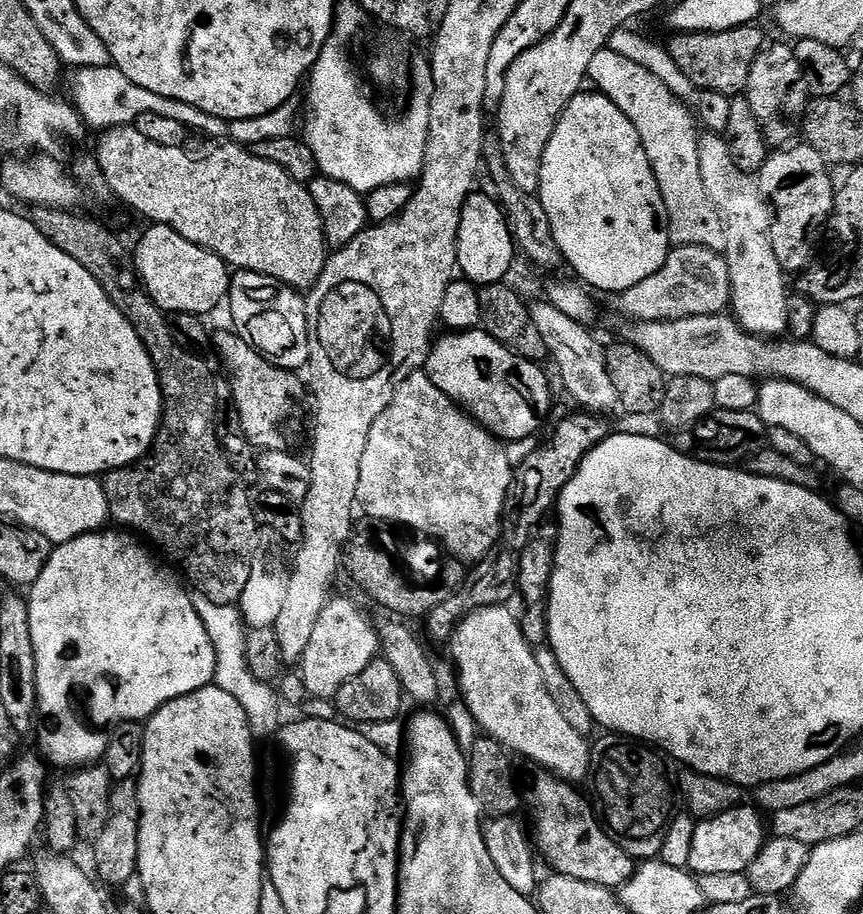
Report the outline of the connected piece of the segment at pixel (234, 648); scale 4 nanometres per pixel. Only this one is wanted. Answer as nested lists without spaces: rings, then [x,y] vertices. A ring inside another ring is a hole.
[[[199,597],[195,599],[195,608],[199,617],[202,618],[206,632],[214,643],[216,658],[216,679],[215,687],[218,687],[226,694],[232,694],[238,704],[246,713],[247,722],[250,723],[252,735],[255,739],[262,740],[277,733],[282,719],[280,720],[280,708],[282,701],[277,689],[272,684],[266,684],[251,674],[249,663],[245,656],[245,642],[247,631],[239,609],[231,604],[218,604],[210,602],[209,599]]]

